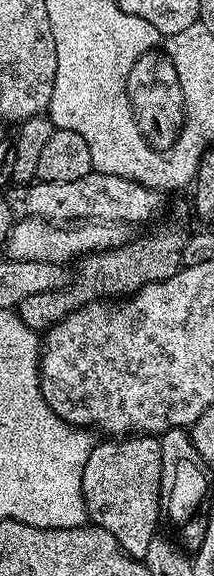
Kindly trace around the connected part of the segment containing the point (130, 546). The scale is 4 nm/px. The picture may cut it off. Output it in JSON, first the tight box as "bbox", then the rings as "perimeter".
{"bbox":[82,434,162,558],"perimeter":[[[131,434],[125,438],[106,438],[106,439],[103,439],[103,441],[104,441],[103,444],[102,444],[102,441],[95,443],[94,449],[92,450],[92,454],[88,454],[88,462],[84,466],[84,482],[82,483],[82,493],[84,494],[84,506],[86,507],[87,517],[89,517],[89,519],[93,521],[93,523],[97,525],[97,527],[103,528],[104,530],[108,530],[108,534],[112,534],[112,538],[116,538],[116,542],[120,542],[120,546],[123,548],[123,550],[125,550],[128,553],[128,555],[144,558],[148,554],[148,546],[149,544],[151,544],[152,538],[154,536],[159,535],[159,532],[160,532],[160,528],[158,528],[158,516],[160,520],[160,513],[162,512],[162,442],[161,442],[161,439],[159,439],[159,437],[154,434]]]}

